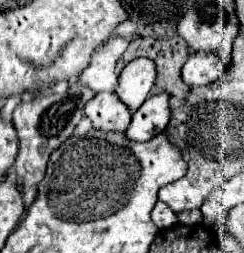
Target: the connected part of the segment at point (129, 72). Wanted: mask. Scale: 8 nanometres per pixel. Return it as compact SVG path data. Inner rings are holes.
M136 58L120 72L116 96L120 98L120 102L128 106L130 112L136 112L150 96L154 80L156 80L156 66L152 64L152 60Z

